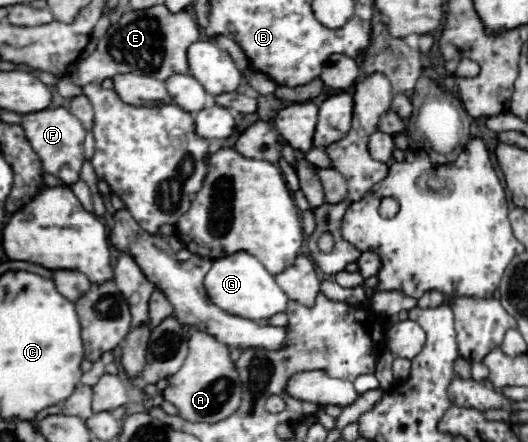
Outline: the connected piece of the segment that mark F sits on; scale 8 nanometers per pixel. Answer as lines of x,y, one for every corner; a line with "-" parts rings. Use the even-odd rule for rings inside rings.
46,108
42,112
24,114
22,128
24,128
24,134
26,134
30,146
40,156
44,172
54,174
54,176
58,176
60,168
74,158
76,148
82,146
84,136
86,136
86,130
82,128
80,120
76,116
72,116
70,110
66,110
66,108

